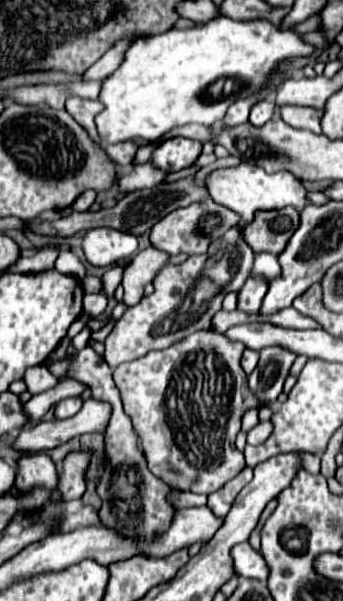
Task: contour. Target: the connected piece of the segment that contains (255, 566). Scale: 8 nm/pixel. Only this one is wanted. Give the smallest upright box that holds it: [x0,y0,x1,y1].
[232,542,268,580]

